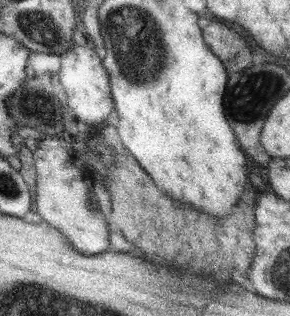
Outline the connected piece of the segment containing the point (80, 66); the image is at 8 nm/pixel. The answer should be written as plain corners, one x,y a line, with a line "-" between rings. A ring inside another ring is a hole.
75,41
69,51
58,55
60,68
57,75
65,95
65,103
74,112
74,115
83,123
99,128
103,126
114,106
107,72
101,65
101,59
95,55
93,47
89,47
89,45
90,43
85,43
85,41

